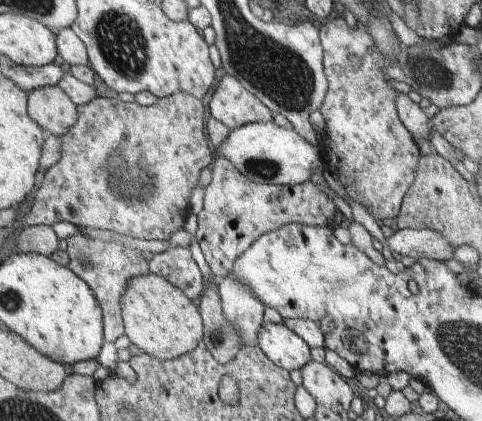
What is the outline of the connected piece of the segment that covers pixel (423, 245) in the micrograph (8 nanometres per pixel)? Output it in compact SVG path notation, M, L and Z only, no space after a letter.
M428 228L395 229L395 232L386 238L386 242L390 251L402 256L438 261L453 258L453 251L458 247L452 245L443 235Z

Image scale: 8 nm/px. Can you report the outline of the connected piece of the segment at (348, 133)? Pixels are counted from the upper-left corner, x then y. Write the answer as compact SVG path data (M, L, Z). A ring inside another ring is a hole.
M345 18L331 19L324 25L319 25L319 38L323 44L323 68L329 82L325 100L319 108L326 121L322 145L330 158L329 171L335 173L329 173L329 176L347 204L349 200L353 200L362 204L377 220L391 218L394 221L400 212L400 204L405 193L415 180L417 163L421 155L396 111L394 102L398 94L402 93L393 89L393 82L389 82L389 77L385 75L385 67L393 64L389 64L378 49L372 32L361 23L351 28L349 23L345 22ZM351 56L357 56L361 60L359 66L351 64Z

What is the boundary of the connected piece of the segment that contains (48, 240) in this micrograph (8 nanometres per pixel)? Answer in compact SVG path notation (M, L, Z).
M52 225L25 226L15 240L23 253L53 256L53 252L57 252L59 248L59 236Z

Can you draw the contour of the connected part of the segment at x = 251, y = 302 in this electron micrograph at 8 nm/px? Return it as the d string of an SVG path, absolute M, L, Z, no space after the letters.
M235 277L218 279L225 314L234 322L246 344L258 344L258 332L264 324L266 304L253 287Z

